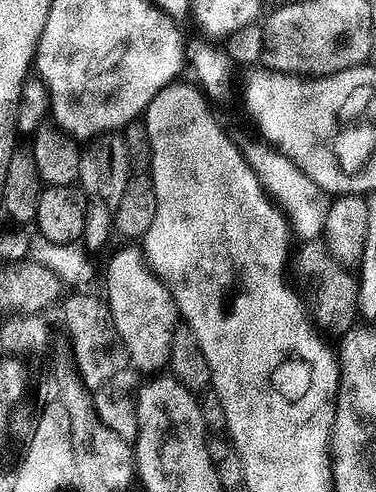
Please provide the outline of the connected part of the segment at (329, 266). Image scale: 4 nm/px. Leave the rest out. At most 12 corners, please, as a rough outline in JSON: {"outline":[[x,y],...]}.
{"outline":[[324,241],[296,247],[291,274],[318,331],[358,321],[358,279]]}

